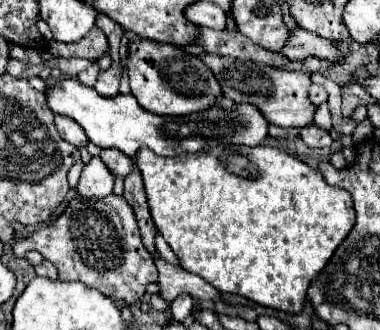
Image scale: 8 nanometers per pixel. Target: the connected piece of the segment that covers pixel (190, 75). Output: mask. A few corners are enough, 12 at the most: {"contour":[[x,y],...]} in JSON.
{"contour":[[132,40],[128,76],[152,114],[222,100],[208,66],[178,46]]}

